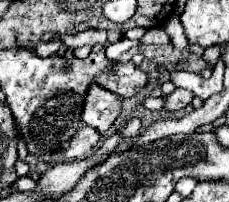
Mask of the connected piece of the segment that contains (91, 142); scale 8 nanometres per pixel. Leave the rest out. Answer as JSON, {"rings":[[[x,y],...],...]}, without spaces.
{"rings":[[[81,126],[81,128],[77,130],[77,134],[73,136],[73,140],[69,140],[69,148],[63,152],[65,160],[67,160],[67,162],[83,160],[85,156],[89,156],[89,154],[97,148],[99,138],[101,138],[101,134],[99,134],[95,128]]]}

